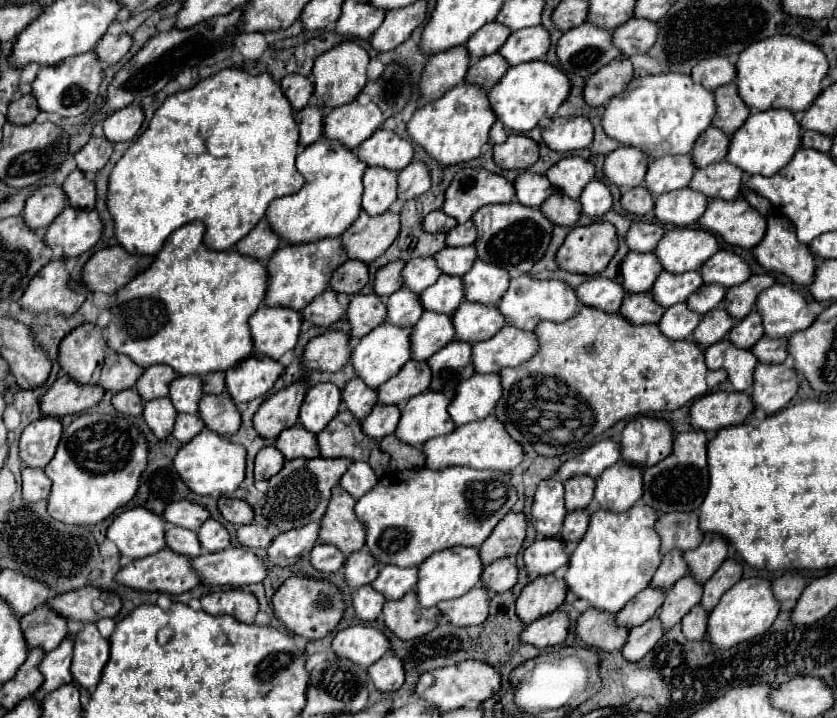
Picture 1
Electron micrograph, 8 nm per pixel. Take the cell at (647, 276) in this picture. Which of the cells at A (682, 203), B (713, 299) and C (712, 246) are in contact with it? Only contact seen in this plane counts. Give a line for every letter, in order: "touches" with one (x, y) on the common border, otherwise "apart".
A: apart
B: apart
C: touches (659, 260)

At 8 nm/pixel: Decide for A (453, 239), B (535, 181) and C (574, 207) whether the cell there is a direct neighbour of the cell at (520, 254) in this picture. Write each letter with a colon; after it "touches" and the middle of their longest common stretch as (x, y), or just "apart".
A: touches (476, 230)
B: touches (526, 204)
C: touches (546, 217)

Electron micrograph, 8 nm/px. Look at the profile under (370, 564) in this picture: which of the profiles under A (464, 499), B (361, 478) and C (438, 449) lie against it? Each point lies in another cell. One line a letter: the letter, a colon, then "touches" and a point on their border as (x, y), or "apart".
A: touches (372, 554)
B: apart
C: apart

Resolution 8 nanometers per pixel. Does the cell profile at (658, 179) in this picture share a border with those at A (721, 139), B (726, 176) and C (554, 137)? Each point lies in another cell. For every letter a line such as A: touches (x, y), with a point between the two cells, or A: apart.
A: touches (693, 161)
B: touches (692, 177)
C: apart

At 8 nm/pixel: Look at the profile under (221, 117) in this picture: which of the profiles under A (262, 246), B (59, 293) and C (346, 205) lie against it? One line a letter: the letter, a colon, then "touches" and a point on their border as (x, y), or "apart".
A: touches (250, 231)
B: apart
C: touches (290, 193)

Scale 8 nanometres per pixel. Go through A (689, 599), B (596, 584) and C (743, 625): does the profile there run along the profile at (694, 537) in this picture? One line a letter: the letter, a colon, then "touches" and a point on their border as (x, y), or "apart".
A: apart
B: touches (659, 535)
C: apart

